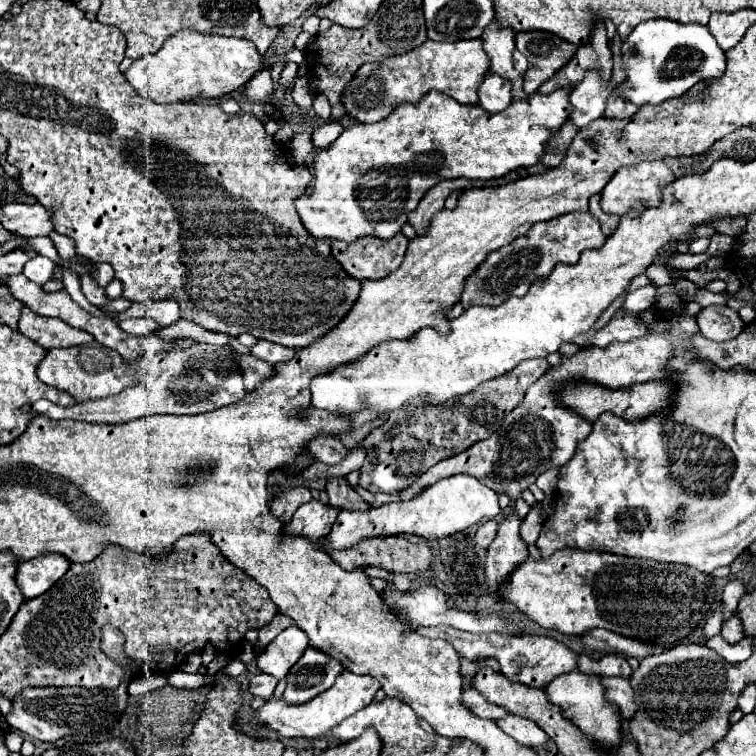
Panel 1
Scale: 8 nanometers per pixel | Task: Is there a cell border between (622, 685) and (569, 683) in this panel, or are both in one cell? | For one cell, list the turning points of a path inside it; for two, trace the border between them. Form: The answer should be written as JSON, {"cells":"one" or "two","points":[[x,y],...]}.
{"cells":"two","points":[[601,677],[600,682],[605,687],[605,699],[609,703],[615,704],[615,707],[618,708],[621,725],[625,726]]}

